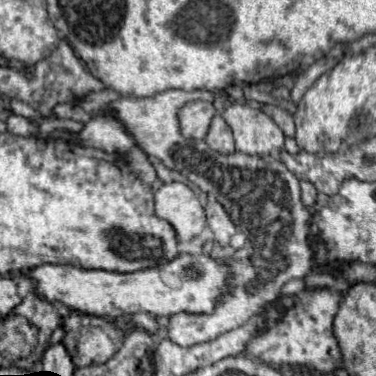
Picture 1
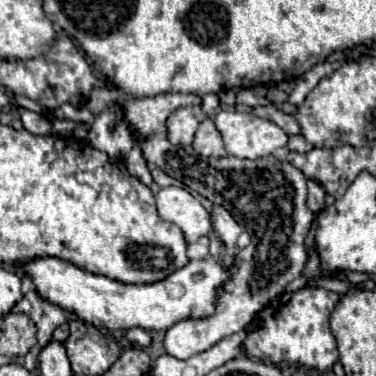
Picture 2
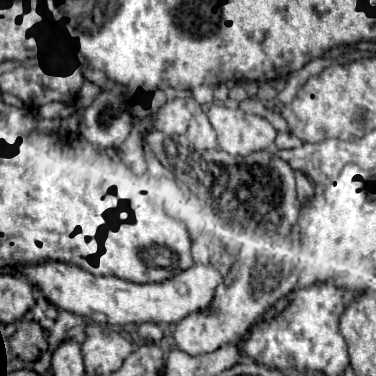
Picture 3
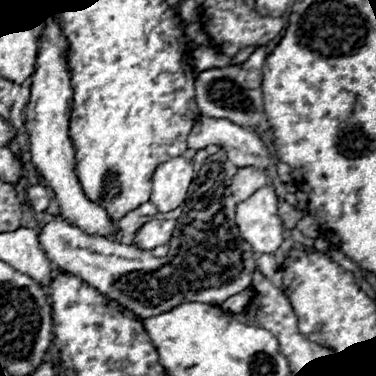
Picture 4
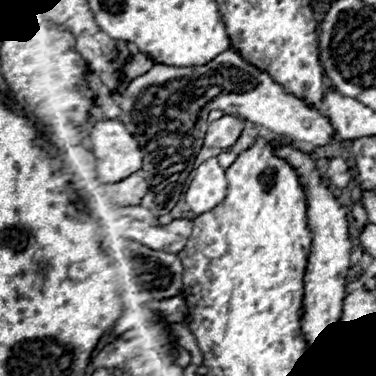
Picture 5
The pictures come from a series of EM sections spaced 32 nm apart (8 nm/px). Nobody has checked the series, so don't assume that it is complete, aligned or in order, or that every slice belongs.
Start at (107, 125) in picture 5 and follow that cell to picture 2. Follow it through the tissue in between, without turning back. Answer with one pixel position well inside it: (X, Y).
(246, 137)

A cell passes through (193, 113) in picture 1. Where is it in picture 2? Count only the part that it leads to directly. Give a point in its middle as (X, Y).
(181, 125)

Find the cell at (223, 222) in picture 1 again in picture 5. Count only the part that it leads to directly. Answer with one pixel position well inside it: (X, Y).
(223, 132)

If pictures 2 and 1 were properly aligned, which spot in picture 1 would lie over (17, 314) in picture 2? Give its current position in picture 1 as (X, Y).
(16, 317)

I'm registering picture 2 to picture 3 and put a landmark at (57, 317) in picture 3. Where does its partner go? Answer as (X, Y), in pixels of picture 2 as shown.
(45, 312)

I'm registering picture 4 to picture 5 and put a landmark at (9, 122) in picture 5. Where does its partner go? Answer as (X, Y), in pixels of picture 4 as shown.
(367, 257)

